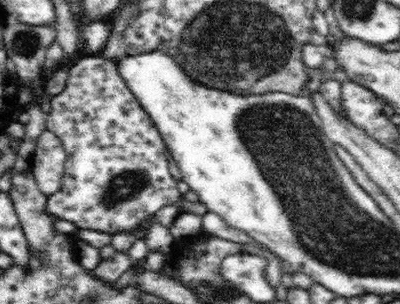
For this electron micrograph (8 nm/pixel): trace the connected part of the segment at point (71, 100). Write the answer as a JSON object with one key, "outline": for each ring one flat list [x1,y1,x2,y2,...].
{"outline":[[102,56,82,57,67,71,66,86,58,96,50,96,46,130,56,134,66,154,62,187,49,196,46,211,73,222,78,229,90,229,111,235,146,230,152,214,182,199,177,181,168,169,166,146,158,129,150,122,130,89,118,76,114,62]]}

